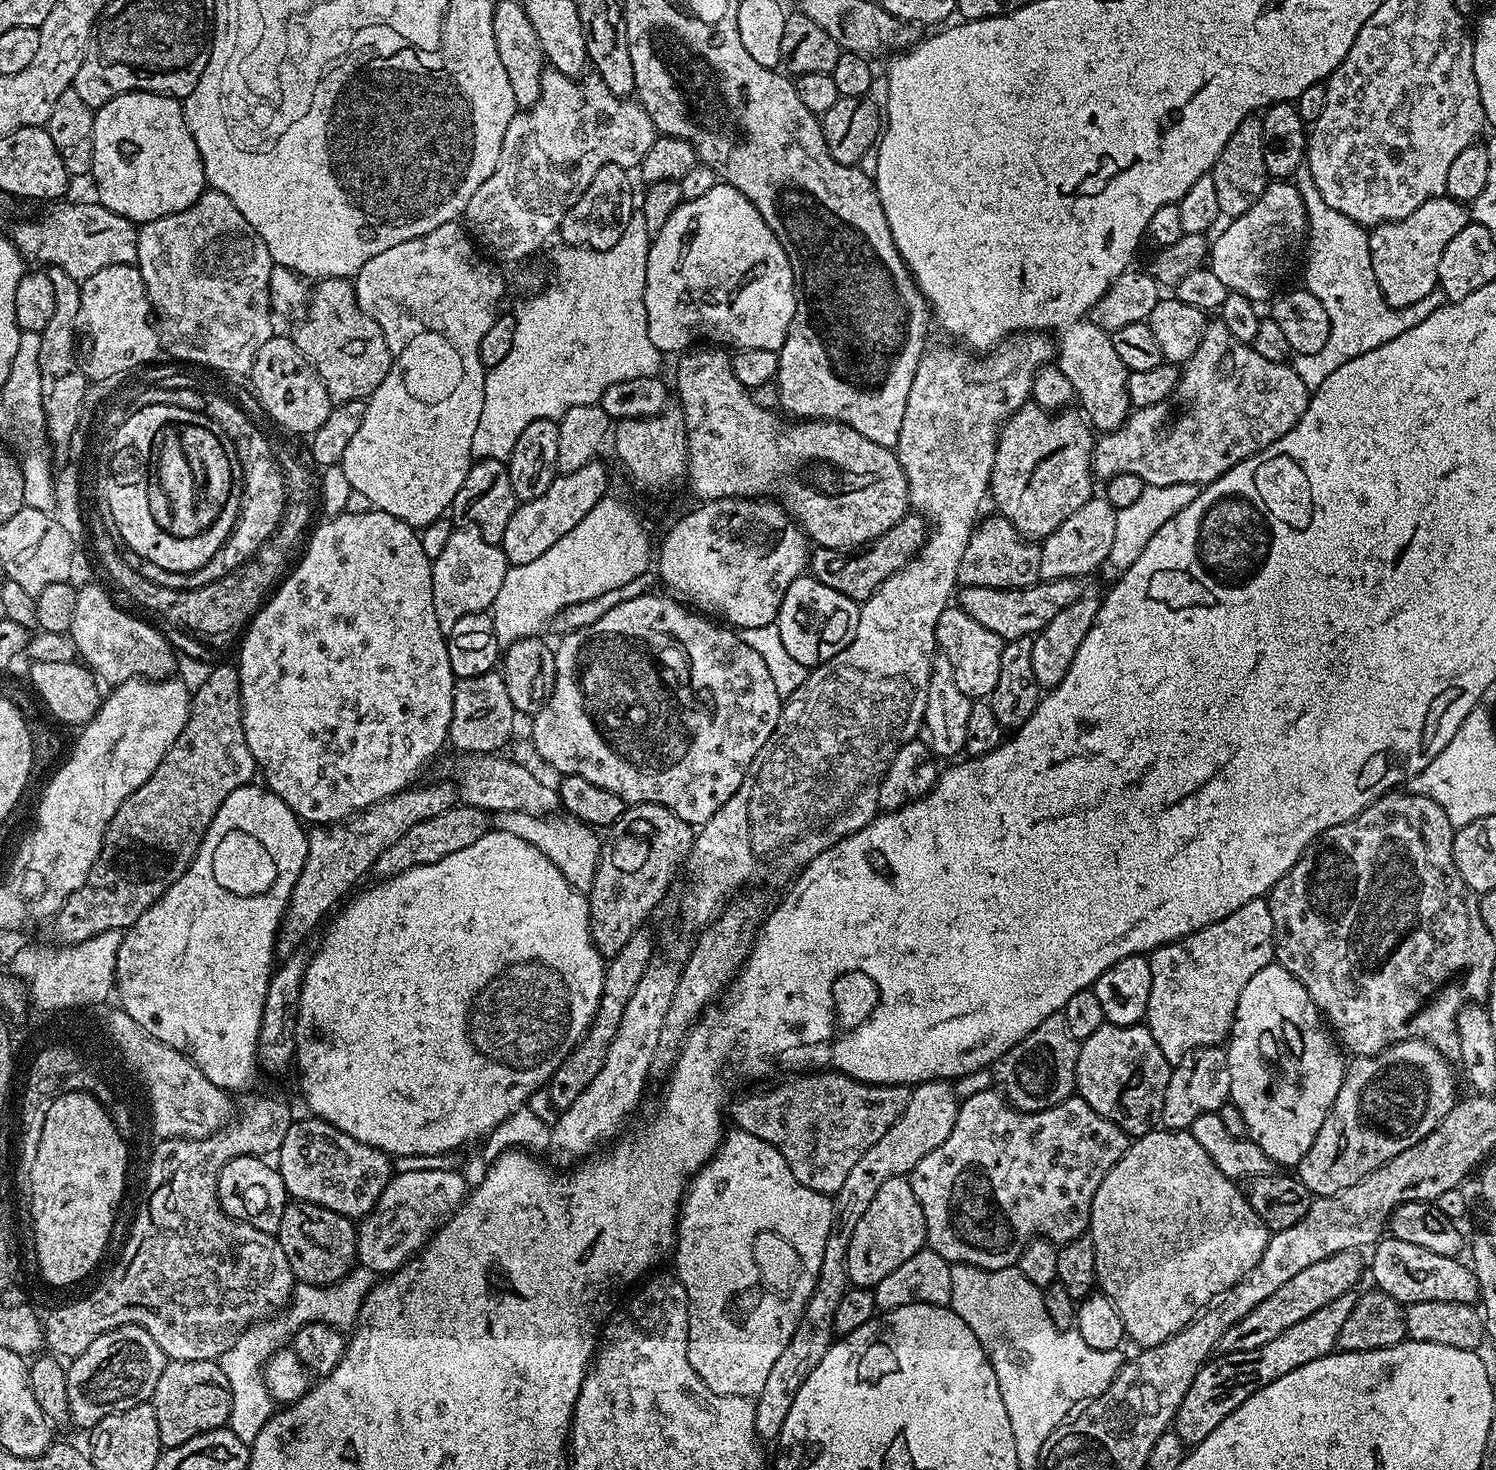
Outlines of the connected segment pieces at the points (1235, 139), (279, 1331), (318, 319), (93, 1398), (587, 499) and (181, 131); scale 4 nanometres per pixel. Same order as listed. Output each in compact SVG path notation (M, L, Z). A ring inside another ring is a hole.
M1259 115L1245 116L1238 130L1230 134L1230 142L1222 146L1222 154L1218 154L1210 175L1214 178L1214 186L1218 193L1218 210L1221 217L1231 218L1246 214L1246 210L1250 210L1250 206L1258 202L1258 198L1270 183L1264 157L1262 119Z
M356 1266L337 1284L297 1283L292 1289L292 1299L288 1301L282 1314L251 1324L238 1338L238 1342L234 1342L230 1350L220 1355L218 1363L222 1374L226 1374L226 1382L230 1382L232 1395L232 1409L226 1426L241 1442L251 1446L274 1411L274 1401L266 1390L264 1381L265 1362L285 1347L298 1329L310 1322L322 1322L341 1330L355 1328L362 1302L372 1293L372 1286L377 1280L377 1273L371 1272L369 1268Z
M319 281L311 289L310 299L300 318L296 329L290 332L290 338L316 367L316 373L322 378L332 401L336 404L351 400L367 401L374 390L382 386L392 365L392 352L378 322L358 306L353 281Z
M133 1324L118 1326L94 1338L94 1342L90 1342L82 1354L71 1357L66 1368L66 1394L71 1423L76 1423L84 1430L91 1430L110 1414L149 1403L154 1386L158 1386L158 1378L162 1378L165 1363L166 1357L158 1342L154 1342L146 1330Z
M599 459L590 461L573 472L558 474L554 482L550 482L550 490L533 500L517 503L514 514L510 514L510 522L506 522L506 534L502 534L499 545L506 554L509 565L534 562L541 554L546 554L558 538L570 534L598 502L605 499L608 488L608 472L600 465Z
M127 92L95 109L90 180L96 183L95 199L103 208L122 214L122 218L137 226L194 206L194 202L198 202L200 195L206 191L206 181L198 146L186 126L183 103L177 97L157 92Z

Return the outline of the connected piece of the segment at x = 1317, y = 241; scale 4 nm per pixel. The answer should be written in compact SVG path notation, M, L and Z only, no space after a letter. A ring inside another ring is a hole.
M1307 166L1296 171L1294 183L1302 194L1308 215L1308 265L1304 268L1303 287L1314 294L1318 302L1322 302L1326 318L1330 318L1330 338L1326 338L1326 346L1322 346L1318 354L1296 356L1294 360L1298 378L1302 378L1305 386L1314 390L1322 386L1322 382L1326 382L1326 378L1330 378L1330 374L1334 374L1334 370L1342 366L1342 362L1350 362L1358 358L1358 354L1366 354L1366 350L1378 350L1382 342L1390 342L1390 338L1406 334L1406 330L1430 318L1430 314L1434 314L1434 310L1438 310L1446 301L1443 292L1437 290L1426 294L1422 302L1414 302L1414 306L1391 308L1384 301L1374 278L1365 225L1355 224L1353 220L1346 218L1346 214L1338 214L1334 206L1326 206L1326 198L1318 194L1318 186L1314 186L1314 178Z

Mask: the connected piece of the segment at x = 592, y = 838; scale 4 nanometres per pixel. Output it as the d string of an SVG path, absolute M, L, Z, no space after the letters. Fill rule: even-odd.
M497 812L494 824L499 831L515 834L517 838L522 838L522 842L530 842L530 846L540 850L546 858L550 858L550 862L554 862L554 866L558 866L558 870L562 870L566 882L570 882L578 891L587 894L592 888L602 840L587 824L560 814L543 817L525 812Z

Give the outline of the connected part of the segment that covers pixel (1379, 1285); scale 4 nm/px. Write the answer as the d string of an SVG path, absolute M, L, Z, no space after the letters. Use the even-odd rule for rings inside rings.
M1389 1235L1381 1239L1371 1249L1370 1276L1377 1289L1390 1298L1394 1298L1401 1306L1414 1302L1462 1302L1463 1304L1476 1304L1480 1298L1478 1278L1472 1273L1463 1259L1434 1254L1426 1250L1426 1246L1414 1246L1414 1242L1402 1242Z

